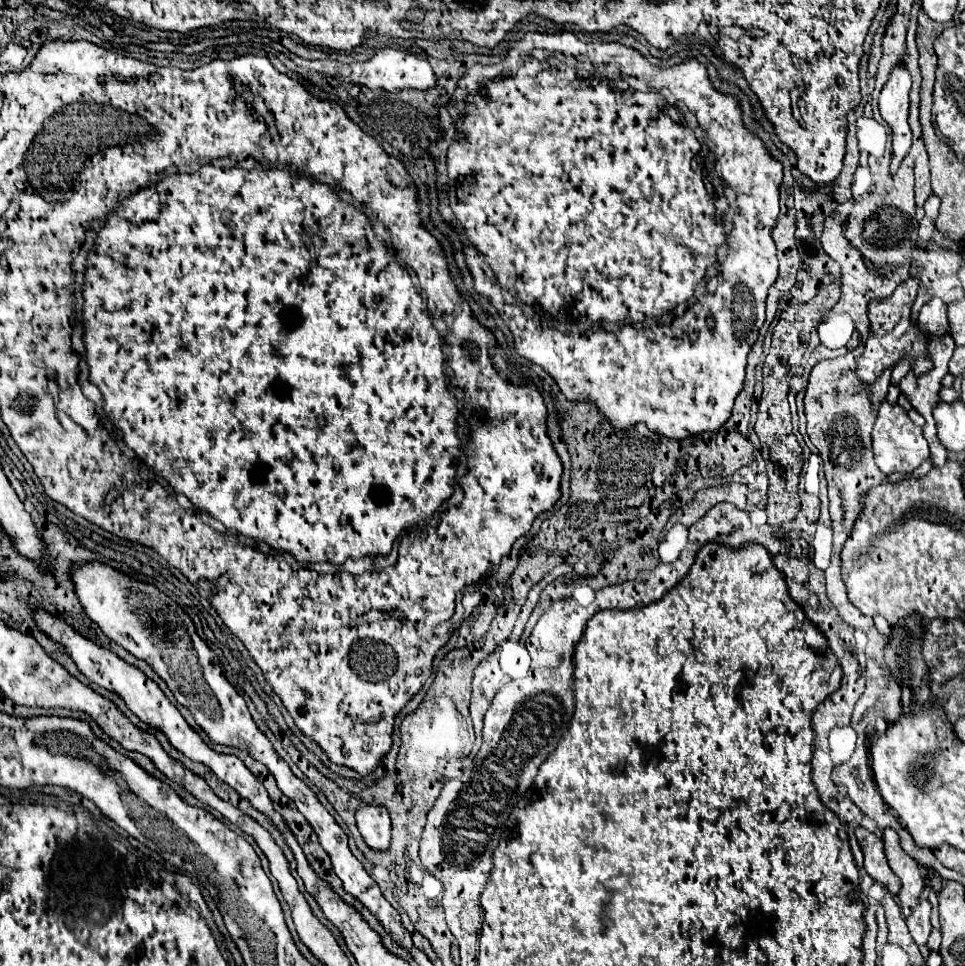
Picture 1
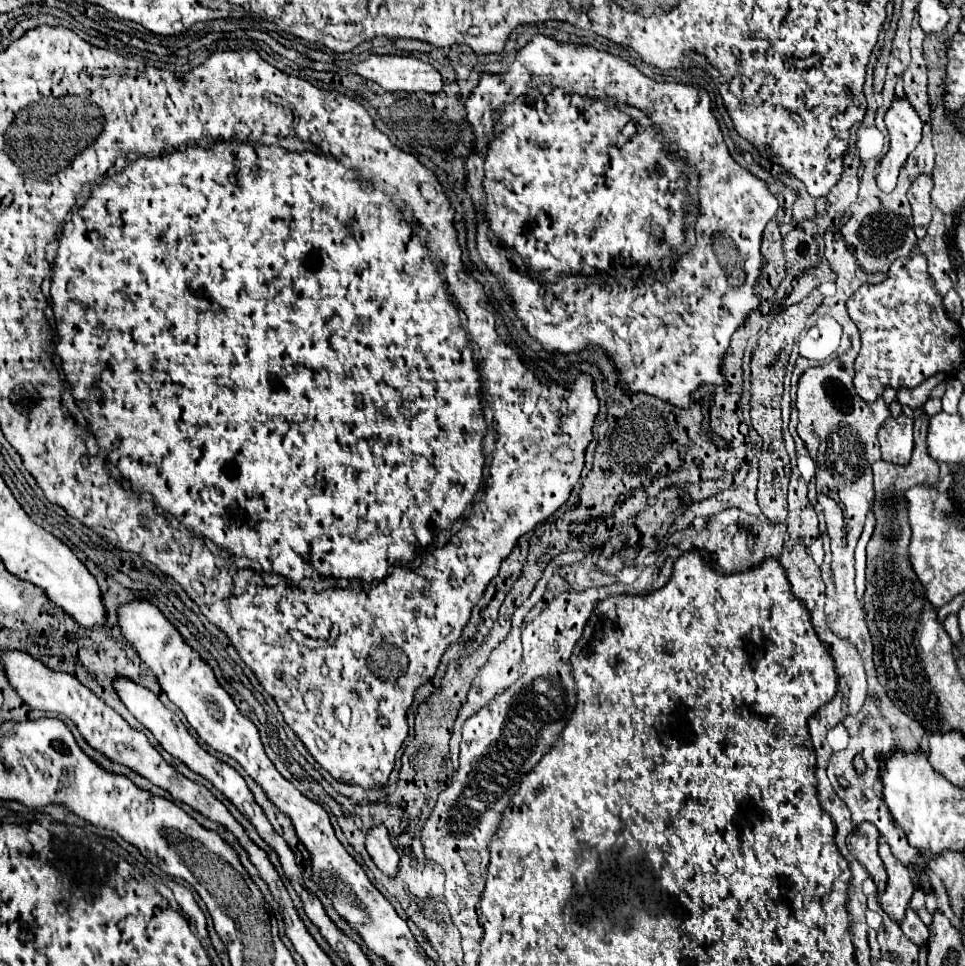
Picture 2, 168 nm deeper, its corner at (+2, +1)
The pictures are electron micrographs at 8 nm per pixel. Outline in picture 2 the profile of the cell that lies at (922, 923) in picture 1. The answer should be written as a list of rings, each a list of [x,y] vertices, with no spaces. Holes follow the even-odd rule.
[[[907,910],[907,916],[905,920],[901,922],[901,930],[905,932],[905,936],[909,940],[913,940],[917,946],[925,946],[927,944],[927,938],[929,938],[929,928],[921,922],[921,918],[917,916],[915,910]]]

